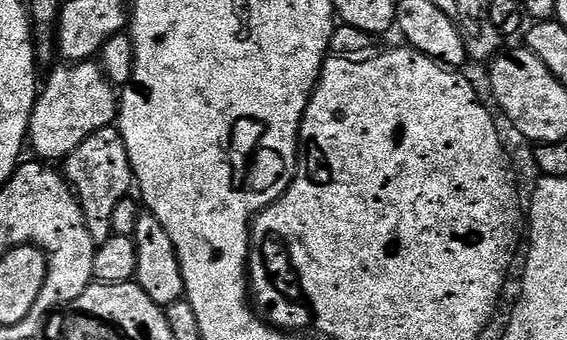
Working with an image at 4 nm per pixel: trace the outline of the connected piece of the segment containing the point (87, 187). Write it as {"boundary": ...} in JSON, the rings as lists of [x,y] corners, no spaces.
{"boundary":[[[111,126],[86,137],[86,141],[82,141],[82,145],[78,145],[78,149],[74,149],[74,153],[70,153],[68,158],[63,160],[62,171],[72,190],[76,192],[80,206],[84,208],[88,228],[93,233],[111,232],[114,205],[120,199],[129,198],[131,191],[128,190],[133,190],[134,187],[126,141],[119,130]]]}

